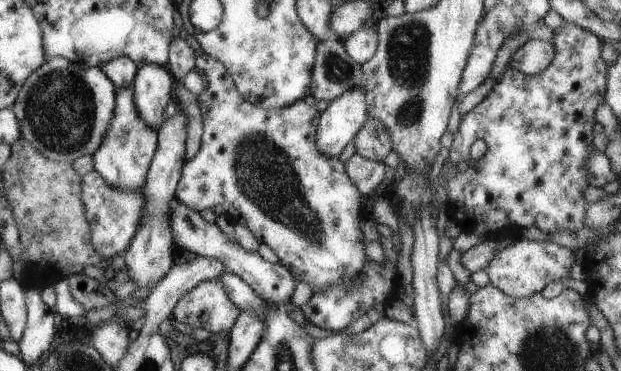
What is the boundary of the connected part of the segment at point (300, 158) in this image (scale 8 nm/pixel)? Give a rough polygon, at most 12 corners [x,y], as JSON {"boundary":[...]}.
{"boundary":[[208,53],[176,199],[221,204],[313,294],[370,260],[364,195],[306,95],[243,99]]}

